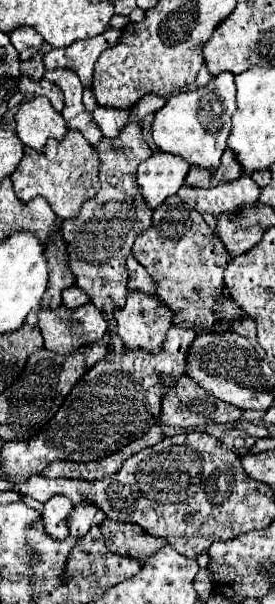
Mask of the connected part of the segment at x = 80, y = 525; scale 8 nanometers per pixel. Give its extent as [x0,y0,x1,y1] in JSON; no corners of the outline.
[67,501,105,537]

